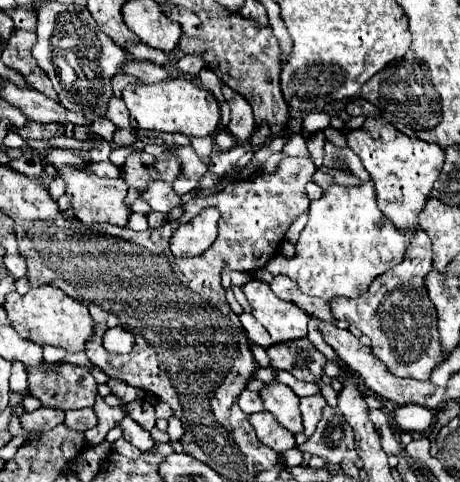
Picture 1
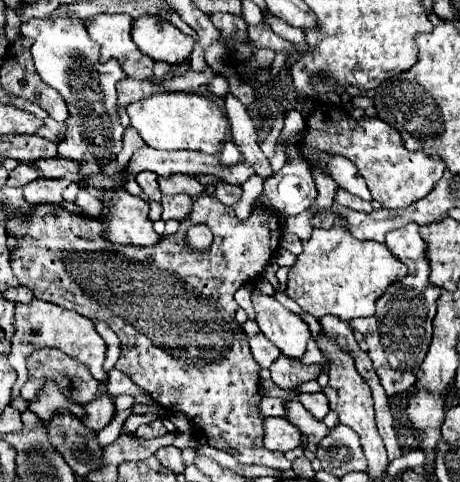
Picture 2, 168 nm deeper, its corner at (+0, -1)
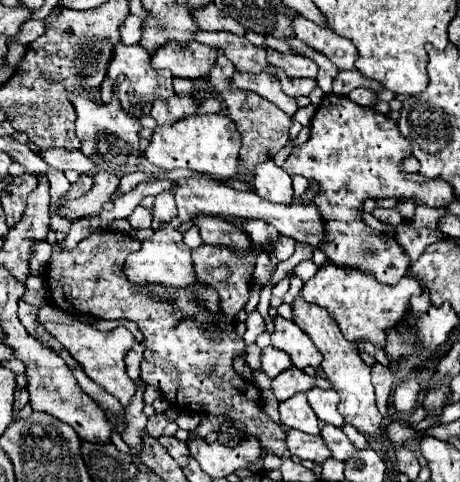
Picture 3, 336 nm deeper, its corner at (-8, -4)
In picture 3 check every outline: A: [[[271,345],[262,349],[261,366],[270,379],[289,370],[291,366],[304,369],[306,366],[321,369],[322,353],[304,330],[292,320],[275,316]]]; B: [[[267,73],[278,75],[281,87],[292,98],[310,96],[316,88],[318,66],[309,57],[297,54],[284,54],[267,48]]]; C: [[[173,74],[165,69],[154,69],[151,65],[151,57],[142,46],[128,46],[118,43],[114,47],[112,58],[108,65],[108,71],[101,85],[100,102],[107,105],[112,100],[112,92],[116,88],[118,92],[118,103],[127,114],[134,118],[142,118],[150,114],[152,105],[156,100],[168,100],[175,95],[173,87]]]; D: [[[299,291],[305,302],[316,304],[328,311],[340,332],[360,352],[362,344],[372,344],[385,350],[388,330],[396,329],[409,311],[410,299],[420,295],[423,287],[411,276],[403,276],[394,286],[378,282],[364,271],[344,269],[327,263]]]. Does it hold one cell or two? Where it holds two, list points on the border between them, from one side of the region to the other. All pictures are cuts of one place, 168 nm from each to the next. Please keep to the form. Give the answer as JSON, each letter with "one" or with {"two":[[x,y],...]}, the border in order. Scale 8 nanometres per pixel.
{"A":{"two":[[270,345],[283,351],[288,356],[292,365]]},"B":{"two":[[269,65],[280,68],[289,77],[309,77],[314,79]]},"C":"one","D":"one"}

